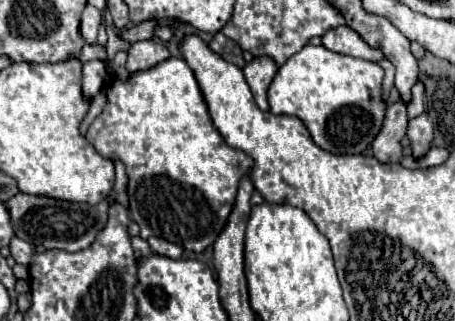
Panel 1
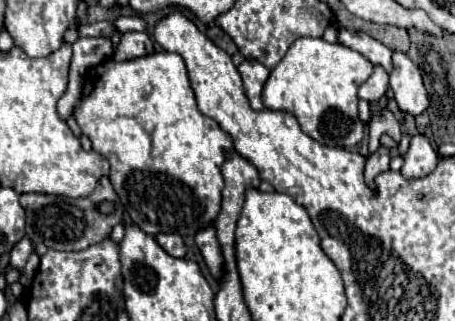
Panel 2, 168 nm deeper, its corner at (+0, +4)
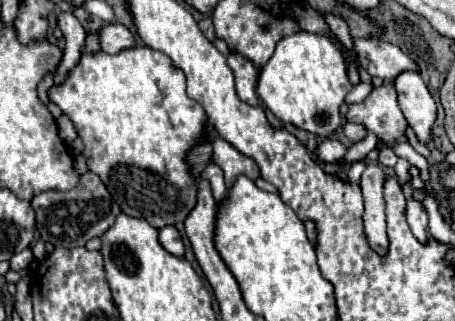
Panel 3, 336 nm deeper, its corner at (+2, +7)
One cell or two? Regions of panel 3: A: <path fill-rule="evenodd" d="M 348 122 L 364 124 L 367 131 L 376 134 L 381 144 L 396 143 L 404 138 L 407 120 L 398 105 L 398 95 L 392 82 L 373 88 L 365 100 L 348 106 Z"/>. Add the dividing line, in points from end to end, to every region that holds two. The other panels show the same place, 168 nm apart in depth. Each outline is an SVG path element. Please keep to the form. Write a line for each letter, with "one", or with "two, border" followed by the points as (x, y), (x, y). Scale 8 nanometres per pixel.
A: one

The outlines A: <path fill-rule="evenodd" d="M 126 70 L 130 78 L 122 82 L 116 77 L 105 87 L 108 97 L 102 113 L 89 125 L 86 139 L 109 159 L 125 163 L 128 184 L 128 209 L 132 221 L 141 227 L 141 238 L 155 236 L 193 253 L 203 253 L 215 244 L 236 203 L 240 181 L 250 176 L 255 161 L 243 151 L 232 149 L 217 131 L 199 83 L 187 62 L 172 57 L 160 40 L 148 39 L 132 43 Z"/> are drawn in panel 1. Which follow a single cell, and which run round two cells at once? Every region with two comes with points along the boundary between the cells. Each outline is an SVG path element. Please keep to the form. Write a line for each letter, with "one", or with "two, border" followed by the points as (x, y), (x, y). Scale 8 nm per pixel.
A: two, border (171, 56), (145, 70), (137, 70), (130, 74)

